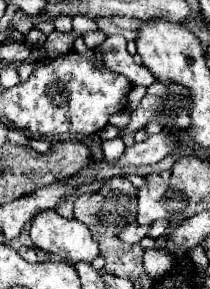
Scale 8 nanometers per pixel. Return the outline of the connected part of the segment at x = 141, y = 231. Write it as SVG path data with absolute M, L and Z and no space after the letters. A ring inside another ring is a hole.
M128 224L128 226L120 232L120 238L122 238L126 244L138 244L142 238L148 236L148 230L150 230L150 226Z

